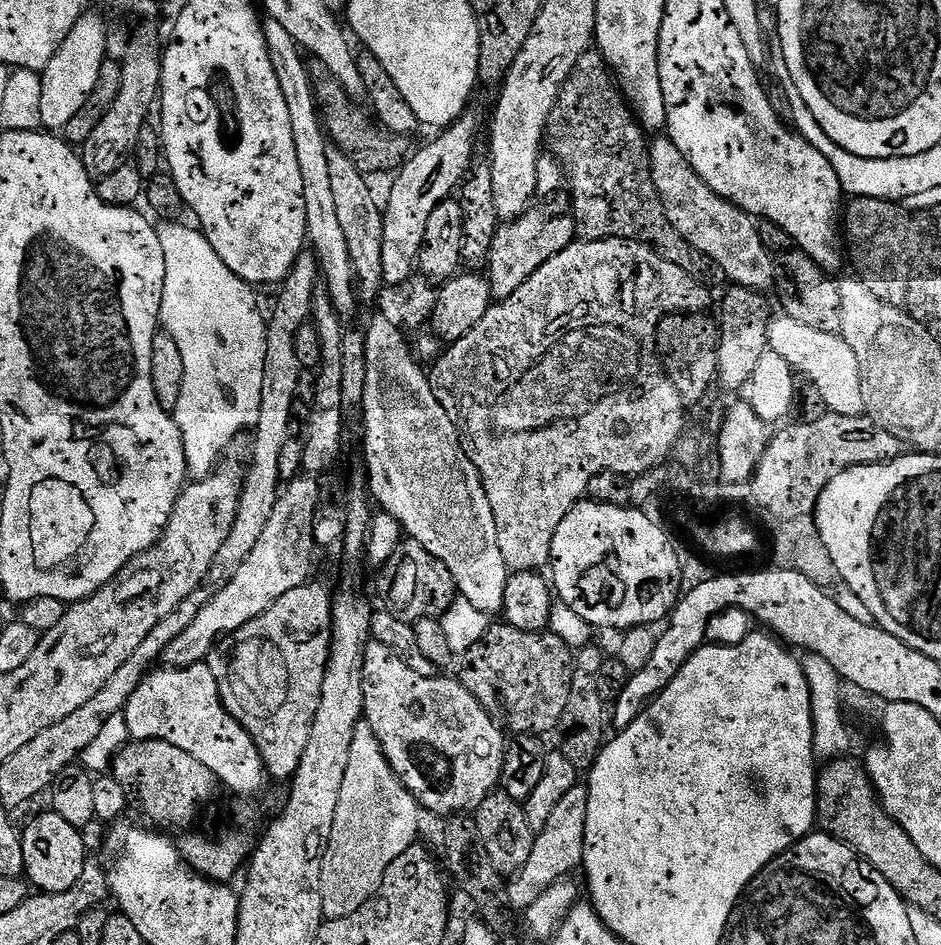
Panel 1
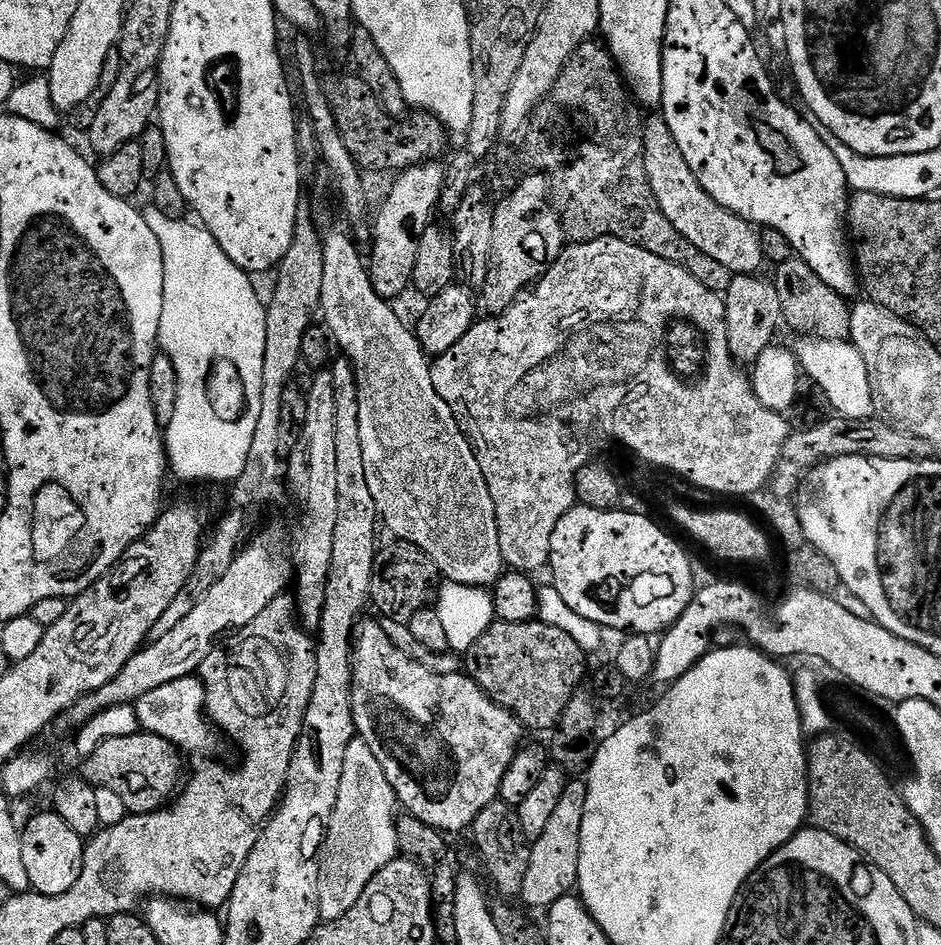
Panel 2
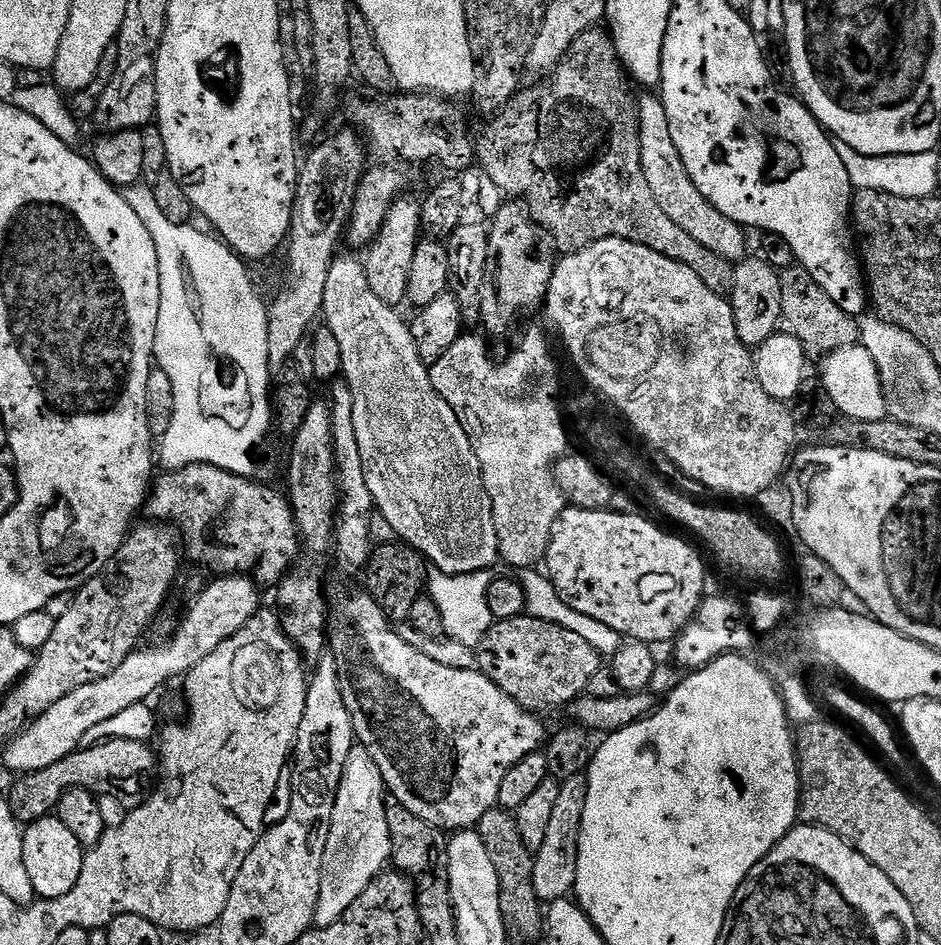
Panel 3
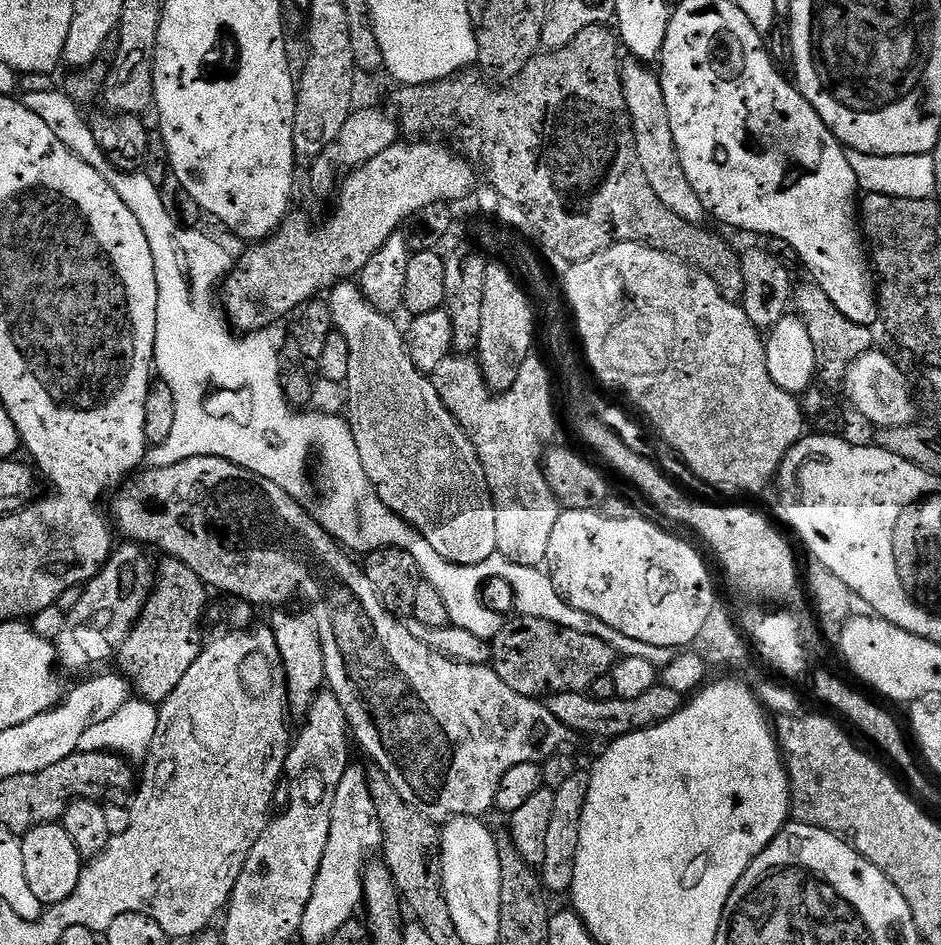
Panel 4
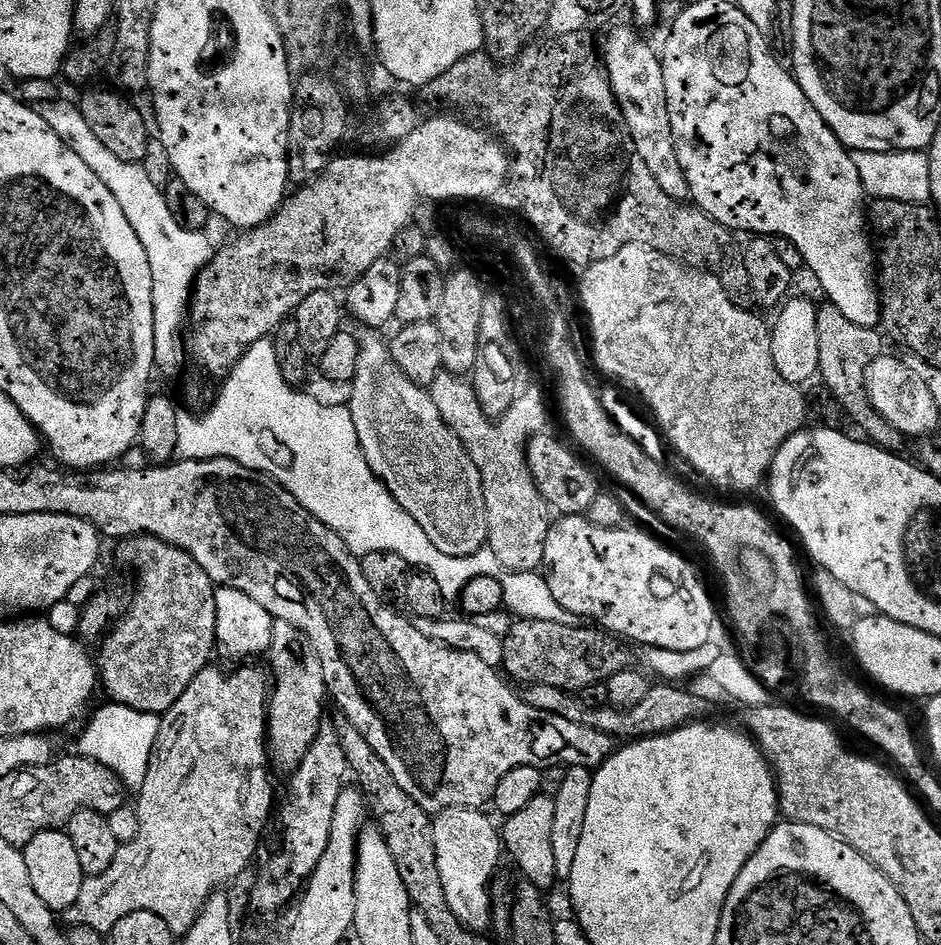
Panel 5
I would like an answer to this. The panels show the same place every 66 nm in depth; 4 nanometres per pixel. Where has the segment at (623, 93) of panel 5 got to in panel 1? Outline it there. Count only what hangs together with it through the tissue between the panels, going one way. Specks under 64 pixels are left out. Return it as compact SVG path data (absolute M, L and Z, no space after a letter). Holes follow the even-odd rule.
M657 135L651 141L648 161L652 181L658 190L658 198L662 198L670 226L674 226L694 250L702 250L706 258L714 258L735 287L767 293L767 288L769 291L776 282L776 265L773 253L768 252L766 246L762 246L762 238L758 238L756 220L726 198L714 194L667 135Z

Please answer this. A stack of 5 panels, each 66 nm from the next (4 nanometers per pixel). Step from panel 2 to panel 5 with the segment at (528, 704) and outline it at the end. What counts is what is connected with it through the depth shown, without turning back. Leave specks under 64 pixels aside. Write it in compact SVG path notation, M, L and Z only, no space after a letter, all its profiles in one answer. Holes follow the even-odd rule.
M517 619L508 635L503 637L503 671L520 686L558 686L563 692L573 694L591 684L605 683L614 674L629 667L629 645L599 627L588 627L592 628L583 628L579 623L562 626L558 622Z

